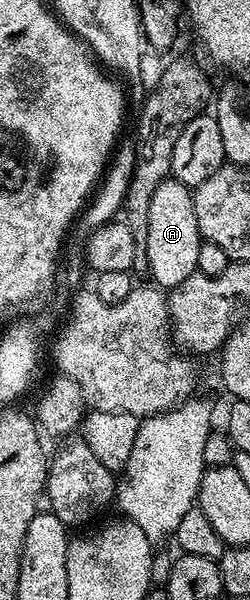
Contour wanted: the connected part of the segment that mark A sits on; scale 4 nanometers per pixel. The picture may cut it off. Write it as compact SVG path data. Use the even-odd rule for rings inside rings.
M174 180L161 181L149 200L147 229L147 266L156 287L174 288L196 273L201 243L192 191Z

